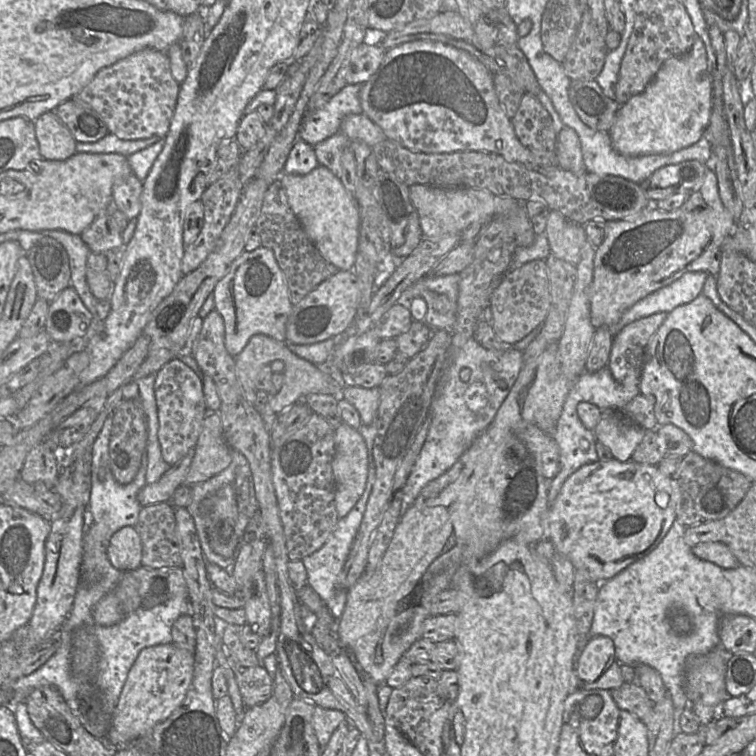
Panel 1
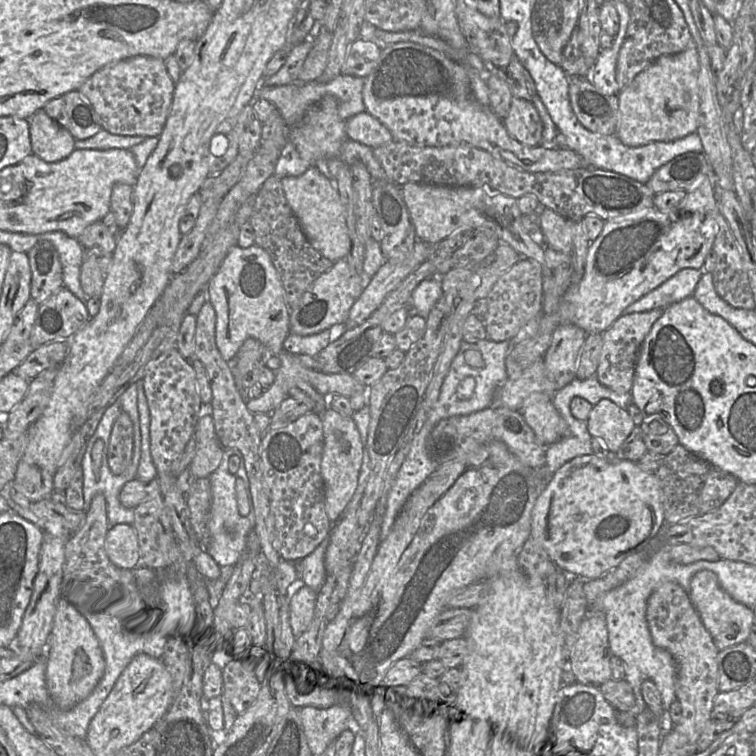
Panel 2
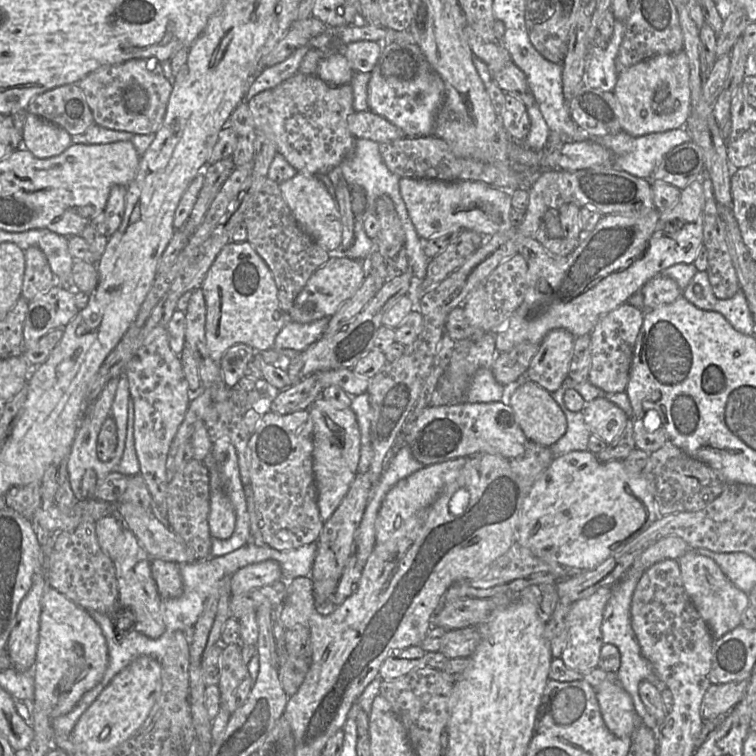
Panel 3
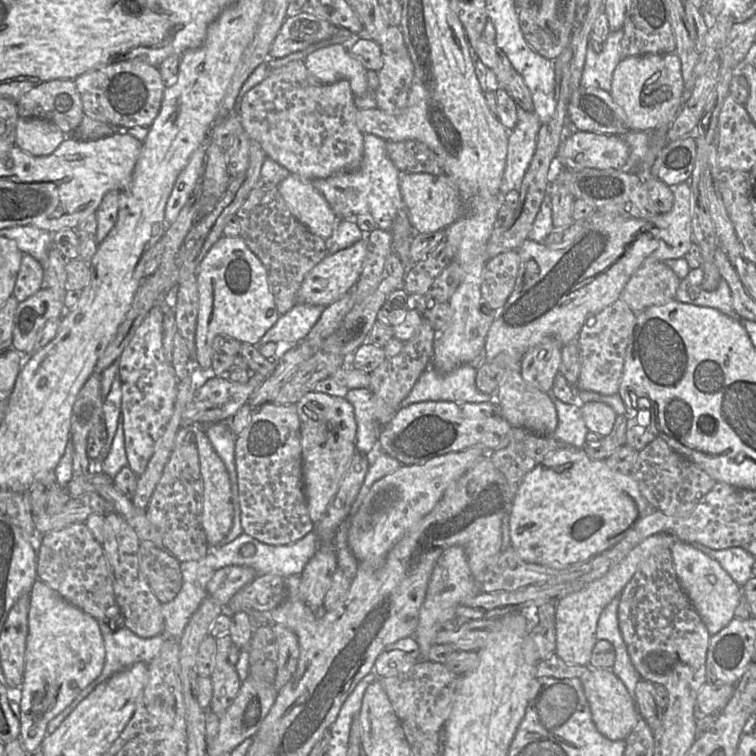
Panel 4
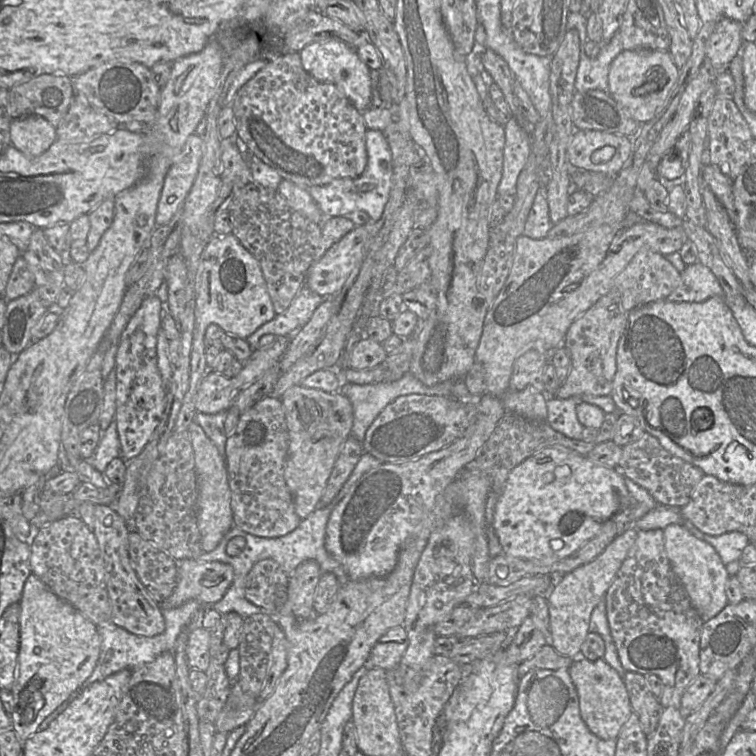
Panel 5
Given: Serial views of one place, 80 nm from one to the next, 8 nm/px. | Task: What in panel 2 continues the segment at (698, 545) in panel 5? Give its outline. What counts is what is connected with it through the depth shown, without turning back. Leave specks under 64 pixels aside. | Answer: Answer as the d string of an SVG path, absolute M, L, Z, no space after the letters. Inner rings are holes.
M701 570L697 572L691 579L688 595L719 650L748 641L755 622L752 609L735 601L724 591L712 571Z

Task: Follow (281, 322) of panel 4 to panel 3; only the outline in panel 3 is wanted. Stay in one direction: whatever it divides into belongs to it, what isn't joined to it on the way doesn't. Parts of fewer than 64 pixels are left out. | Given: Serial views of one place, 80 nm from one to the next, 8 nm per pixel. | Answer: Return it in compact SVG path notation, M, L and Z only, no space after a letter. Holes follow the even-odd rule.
M328 317L304 324L290 319L276 336L275 348L302 352L322 338L327 326Z

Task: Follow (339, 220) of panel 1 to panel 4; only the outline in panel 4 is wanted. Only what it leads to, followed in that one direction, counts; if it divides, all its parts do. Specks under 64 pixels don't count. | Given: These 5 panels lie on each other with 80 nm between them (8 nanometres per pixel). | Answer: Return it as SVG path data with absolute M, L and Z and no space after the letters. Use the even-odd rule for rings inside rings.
M291 174L277 186L300 223L324 240L331 237L339 218L311 181Z

